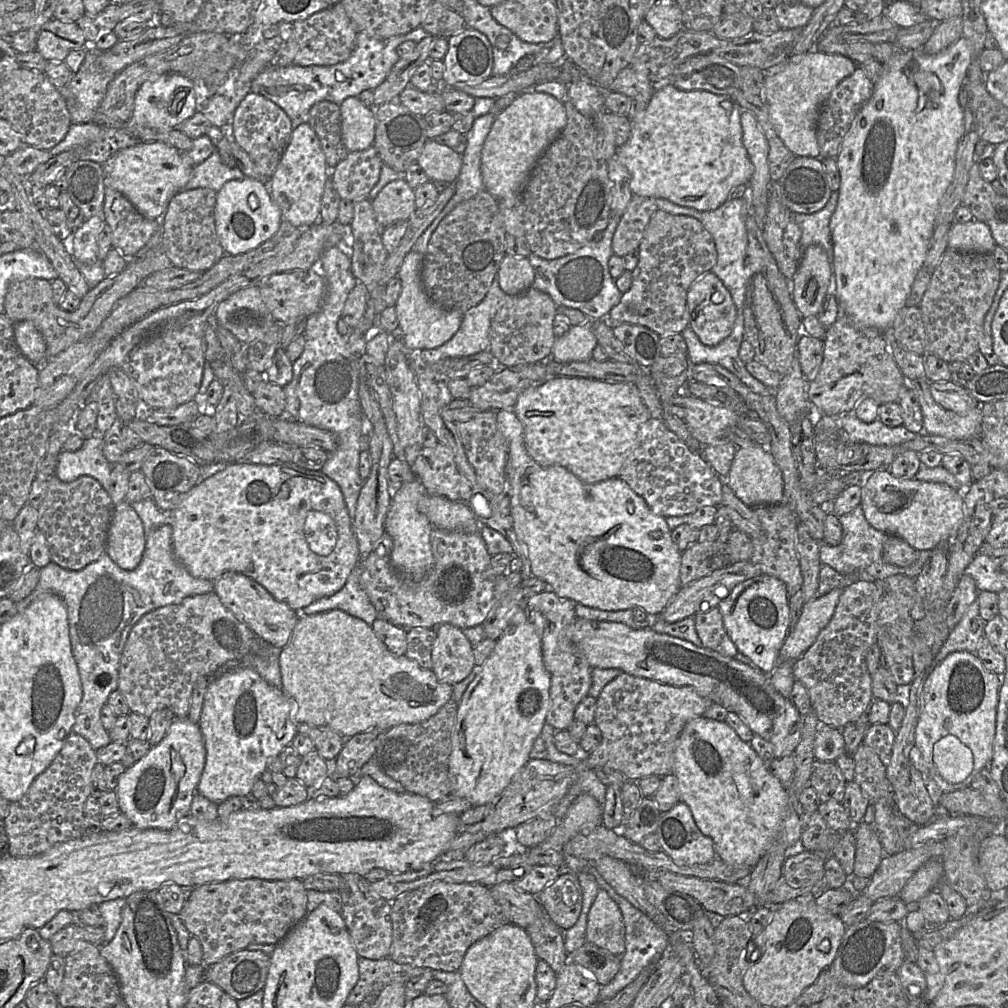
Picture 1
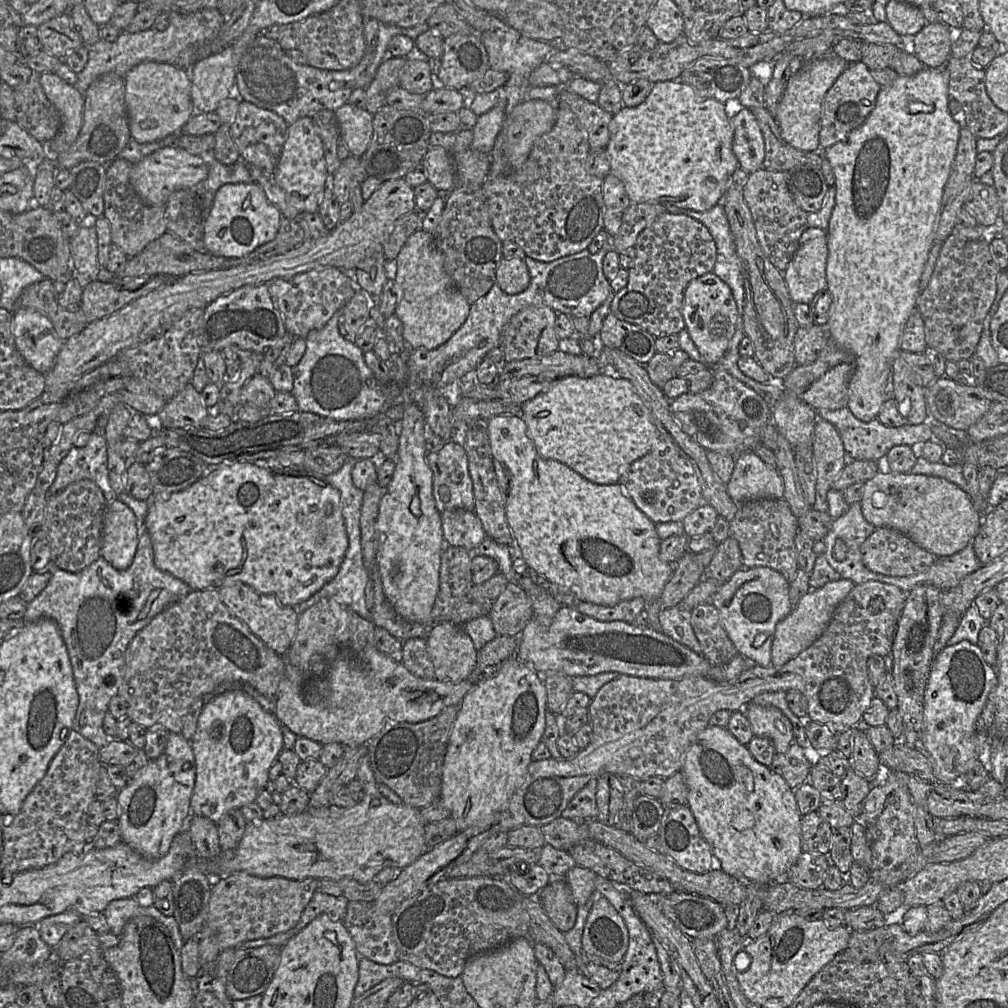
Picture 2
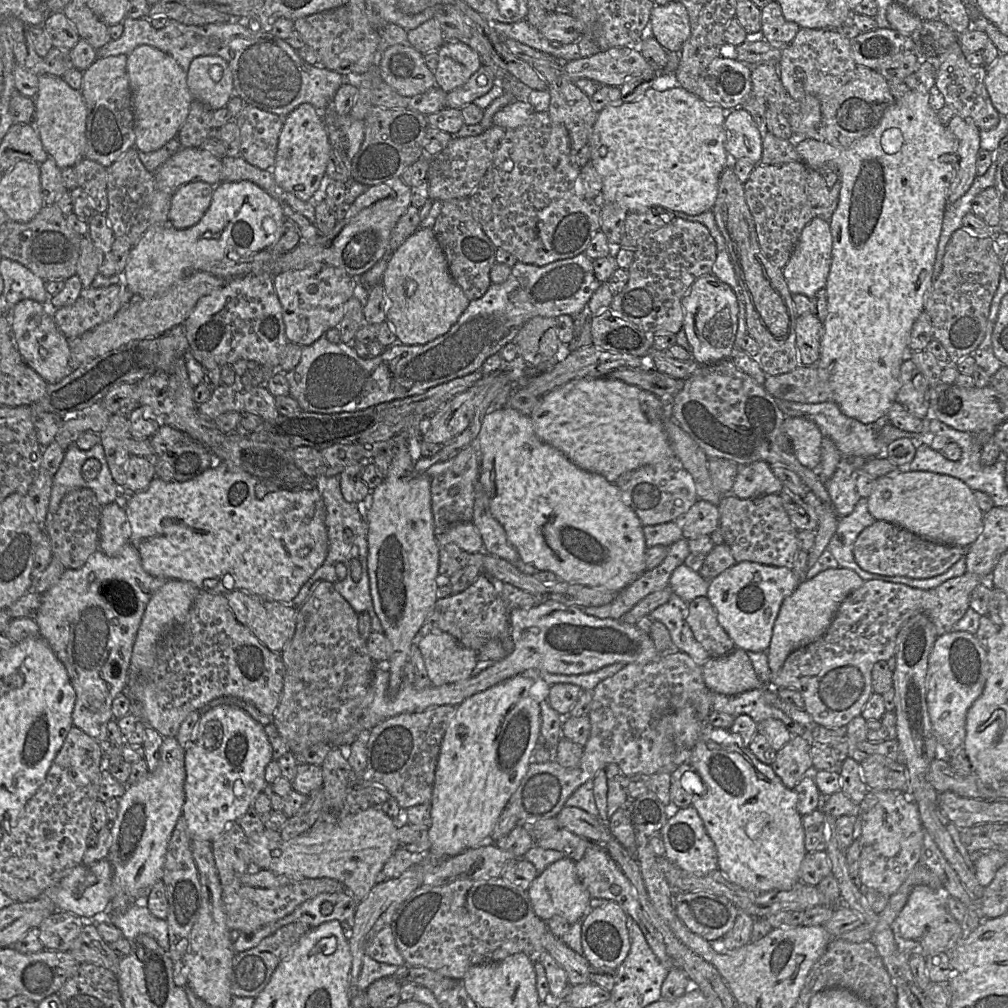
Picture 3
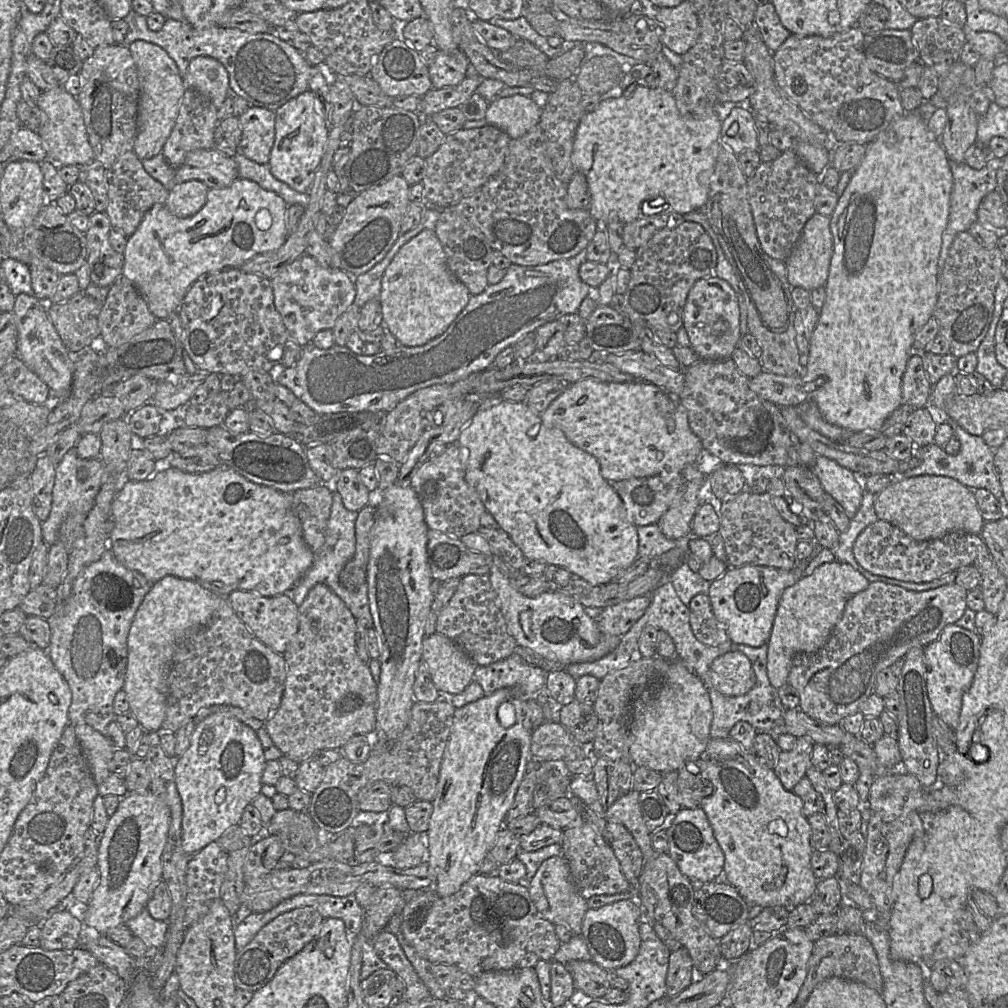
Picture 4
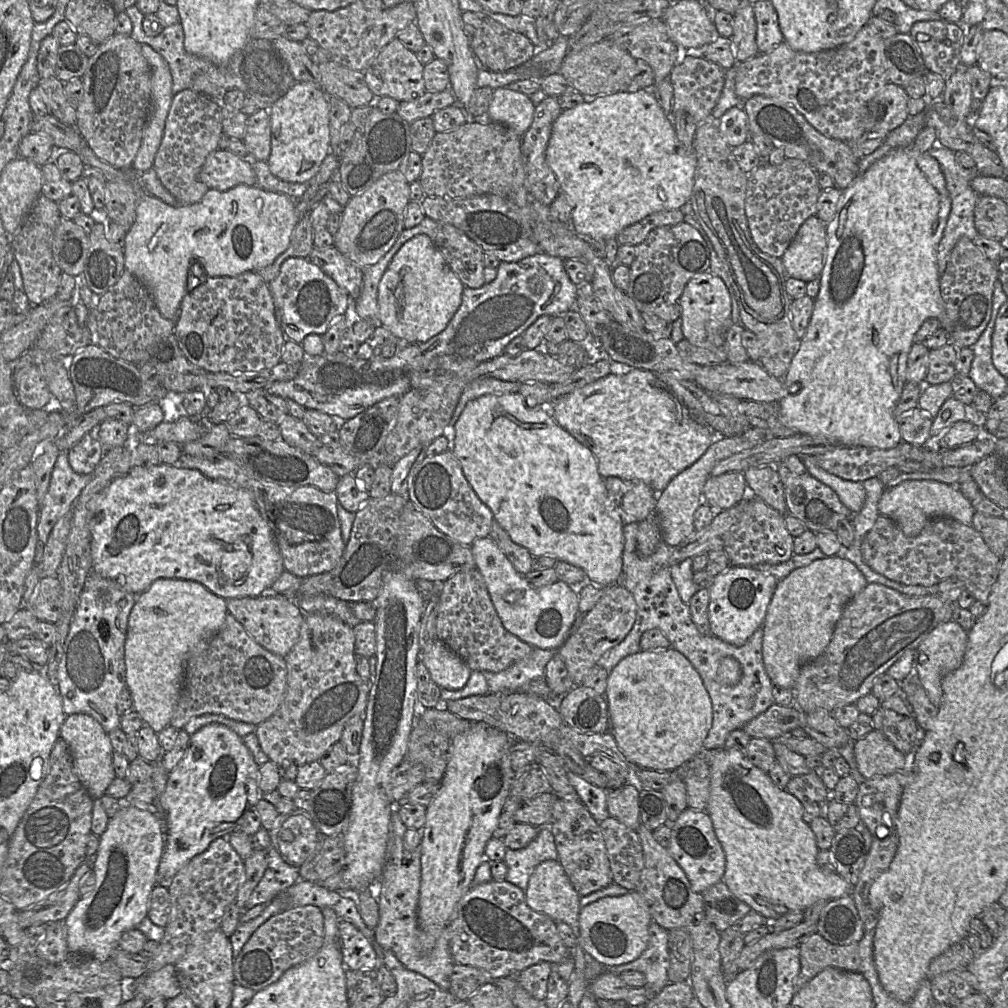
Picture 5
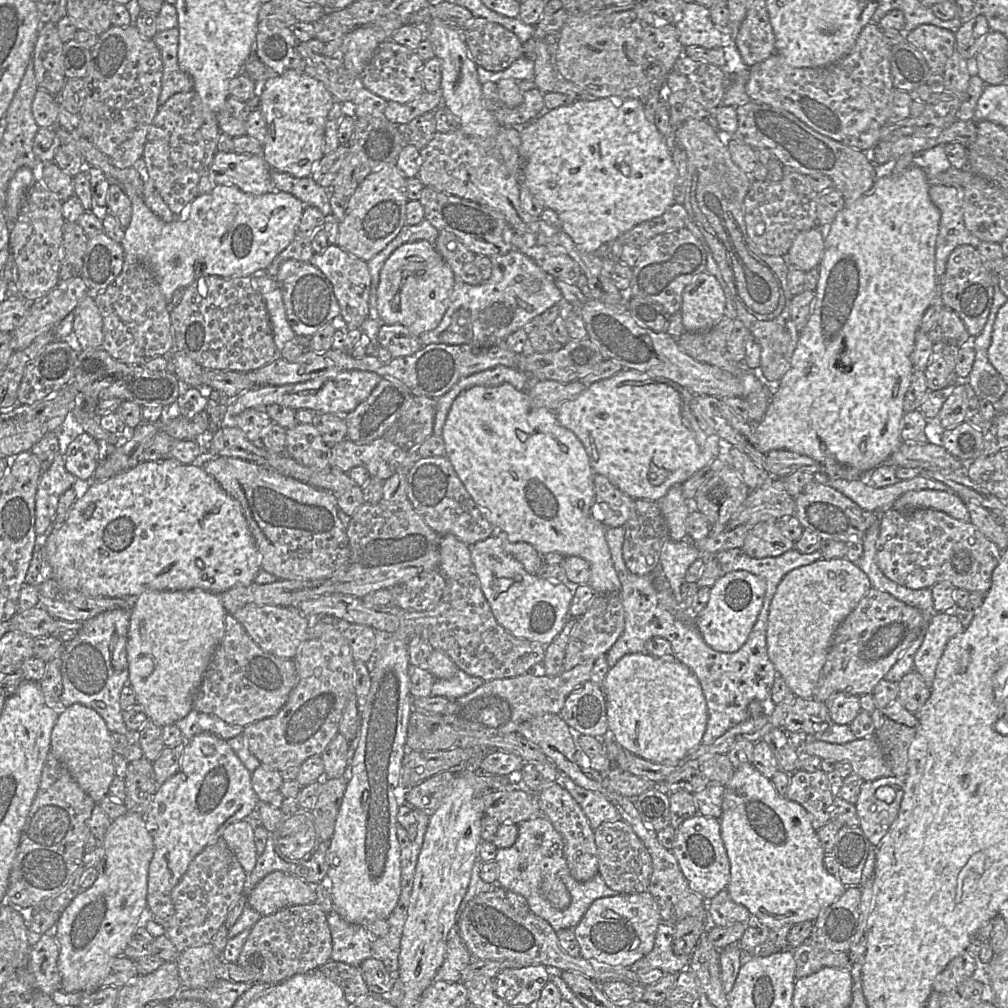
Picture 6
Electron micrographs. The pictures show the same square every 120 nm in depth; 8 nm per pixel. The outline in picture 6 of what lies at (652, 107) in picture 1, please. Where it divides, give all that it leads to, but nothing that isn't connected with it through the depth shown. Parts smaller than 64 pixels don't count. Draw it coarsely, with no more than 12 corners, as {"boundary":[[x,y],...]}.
{"boundary":[[641,100],[544,111],[521,182],[583,252],[675,203]]}

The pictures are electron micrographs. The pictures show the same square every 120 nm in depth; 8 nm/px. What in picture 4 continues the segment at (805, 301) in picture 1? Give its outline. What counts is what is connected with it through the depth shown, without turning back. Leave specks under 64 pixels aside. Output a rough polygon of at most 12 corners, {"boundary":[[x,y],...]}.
{"boundary":[[815,212],[784,262],[789,284],[823,287],[830,219]]}

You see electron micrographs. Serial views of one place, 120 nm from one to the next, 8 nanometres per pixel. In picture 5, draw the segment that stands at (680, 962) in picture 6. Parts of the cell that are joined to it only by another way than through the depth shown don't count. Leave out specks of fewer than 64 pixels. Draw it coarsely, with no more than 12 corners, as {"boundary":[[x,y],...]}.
{"boundary":[[652,921],[645,951],[605,972],[638,971],[650,998],[669,982],[669,931]]}

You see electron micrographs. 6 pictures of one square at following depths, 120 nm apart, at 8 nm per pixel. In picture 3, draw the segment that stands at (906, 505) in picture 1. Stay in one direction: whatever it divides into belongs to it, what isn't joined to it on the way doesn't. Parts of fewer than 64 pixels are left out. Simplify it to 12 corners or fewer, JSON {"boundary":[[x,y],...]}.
{"boundary":[[928,471],[877,478],[875,520],[969,547],[984,513],[960,479]]}

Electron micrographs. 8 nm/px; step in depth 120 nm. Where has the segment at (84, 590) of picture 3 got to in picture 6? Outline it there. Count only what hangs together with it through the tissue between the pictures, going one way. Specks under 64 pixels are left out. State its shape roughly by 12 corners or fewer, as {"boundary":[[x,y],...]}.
{"boundary":[[129,609],[82,622],[61,656],[58,713],[75,703],[135,740],[119,699]]}

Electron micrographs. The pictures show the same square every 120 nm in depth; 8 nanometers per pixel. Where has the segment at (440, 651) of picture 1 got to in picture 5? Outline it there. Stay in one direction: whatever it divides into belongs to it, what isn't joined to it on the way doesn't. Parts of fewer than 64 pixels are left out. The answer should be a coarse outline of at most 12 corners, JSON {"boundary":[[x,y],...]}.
{"boundary":[[437,638],[421,651],[432,680],[446,690],[463,688],[472,672]]}

